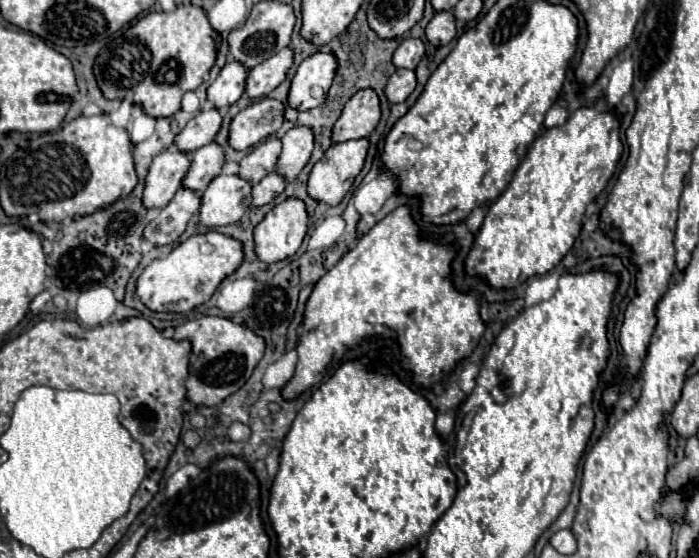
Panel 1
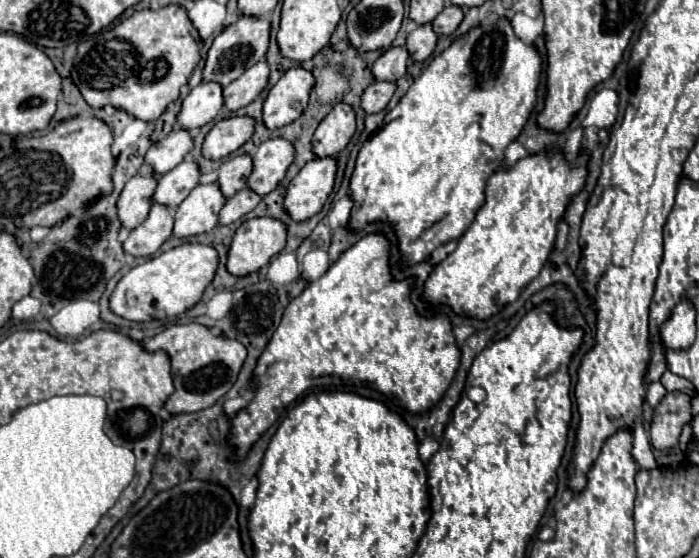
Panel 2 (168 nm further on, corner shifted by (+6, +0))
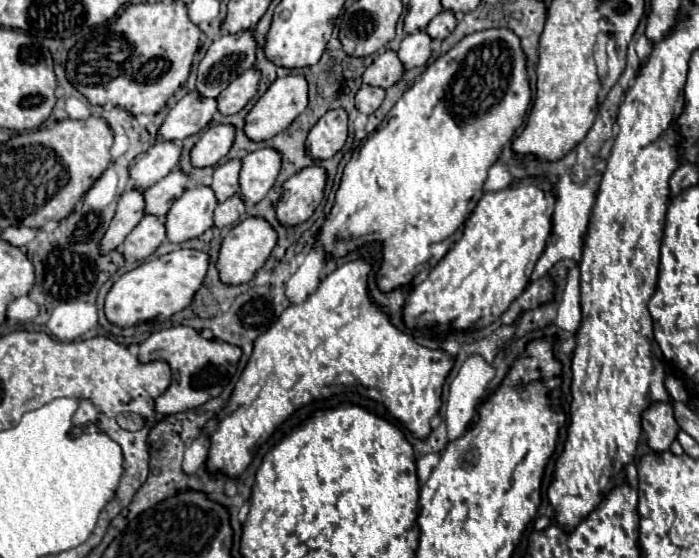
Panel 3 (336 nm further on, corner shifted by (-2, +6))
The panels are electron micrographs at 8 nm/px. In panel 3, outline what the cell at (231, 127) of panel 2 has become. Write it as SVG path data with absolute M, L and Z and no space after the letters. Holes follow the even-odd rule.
M213 125L209 127L201 139L195 143L191 151L191 161L195 167L207 167L219 163L235 141L235 125Z

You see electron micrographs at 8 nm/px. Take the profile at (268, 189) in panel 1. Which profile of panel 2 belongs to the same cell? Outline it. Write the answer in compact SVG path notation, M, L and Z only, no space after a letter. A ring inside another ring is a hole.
M251 189L239 191L235 197L227 199L227 203L221 207L219 225L231 225L231 223L239 221L243 215L253 211L259 201L261 201L261 197L257 193L253 193Z

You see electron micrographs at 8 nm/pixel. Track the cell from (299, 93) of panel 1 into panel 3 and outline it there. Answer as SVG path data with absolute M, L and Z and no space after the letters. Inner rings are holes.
M287 75L277 79L257 101L251 113L245 117L247 137L251 137L253 141L267 141L275 137L275 133L281 133L283 129L287 129L287 125L291 125L291 121L295 121L307 109L307 91L309 91L309 85L303 75Z

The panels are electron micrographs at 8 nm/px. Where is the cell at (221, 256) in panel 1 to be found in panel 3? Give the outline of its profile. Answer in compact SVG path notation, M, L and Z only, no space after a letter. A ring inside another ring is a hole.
M177 249L121 275L105 297L105 315L119 327L131 327L141 321L169 319L173 313L189 307L195 293L203 285L209 269L209 255L197 249Z

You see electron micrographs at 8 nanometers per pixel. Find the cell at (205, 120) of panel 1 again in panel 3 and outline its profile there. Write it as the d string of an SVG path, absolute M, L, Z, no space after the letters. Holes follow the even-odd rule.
M159 139L145 153L137 155L129 167L129 175L135 179L135 187L145 191L147 187L169 175L179 165L181 151L181 145L177 145L175 141Z

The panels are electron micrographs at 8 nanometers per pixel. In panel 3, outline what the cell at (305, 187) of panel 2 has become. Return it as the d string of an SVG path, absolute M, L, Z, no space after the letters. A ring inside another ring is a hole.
M311 165L283 183L277 217L283 225L299 225L307 221L323 201L327 171L321 165Z

